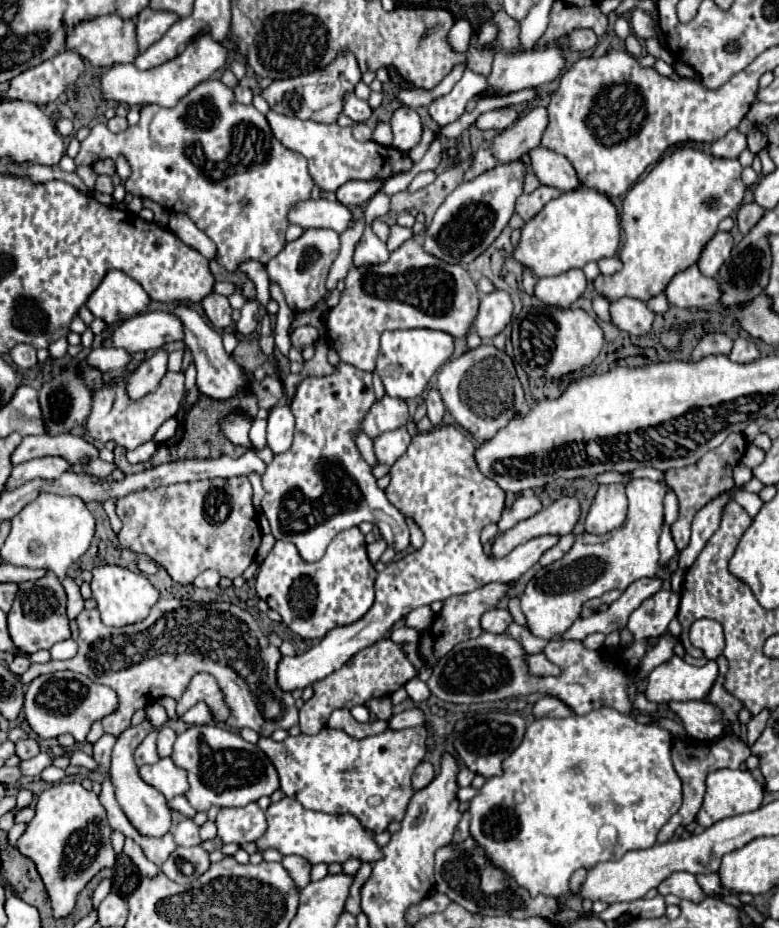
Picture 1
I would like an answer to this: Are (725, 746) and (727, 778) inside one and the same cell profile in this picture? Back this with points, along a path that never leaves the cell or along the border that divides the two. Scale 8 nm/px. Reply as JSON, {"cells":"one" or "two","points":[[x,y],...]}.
{"cells":"two","points":[[697,820],[697,814],[699,813],[700,807],[702,806],[705,797],[706,777],[710,773],[718,771],[718,769],[740,768]]}

